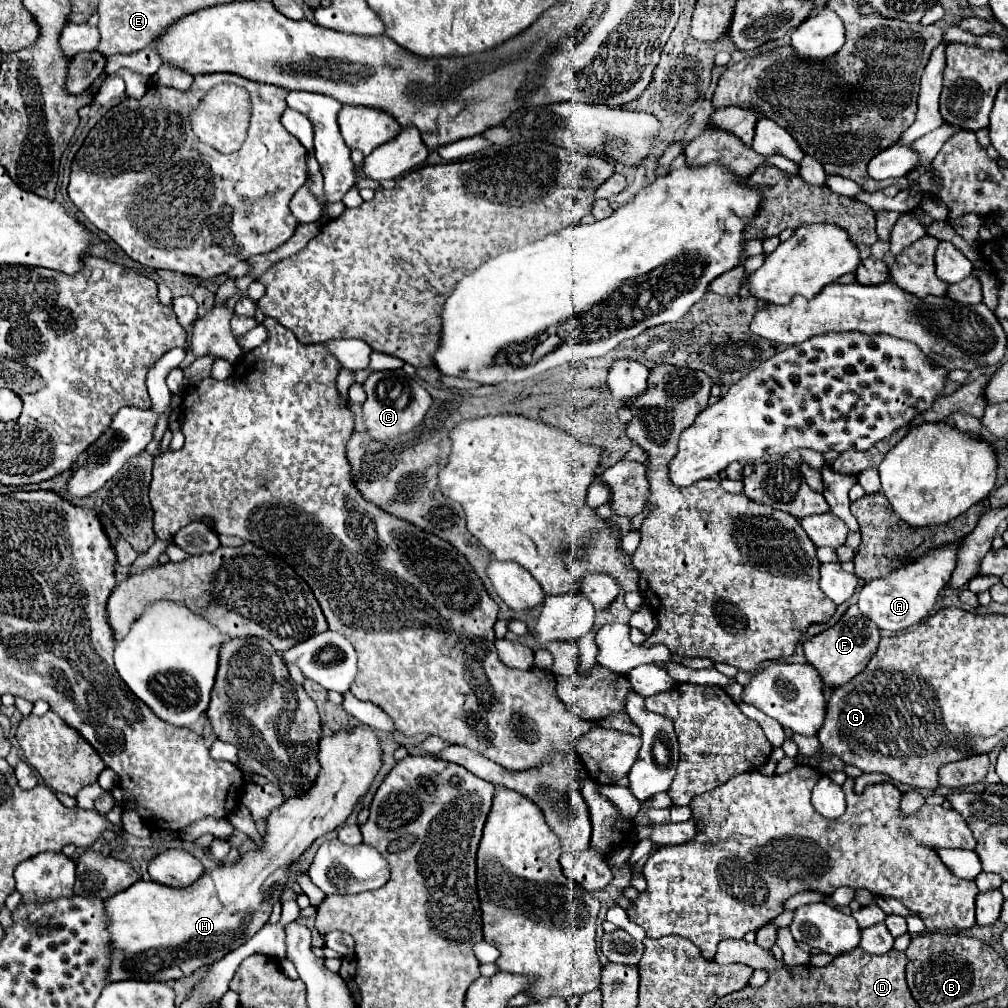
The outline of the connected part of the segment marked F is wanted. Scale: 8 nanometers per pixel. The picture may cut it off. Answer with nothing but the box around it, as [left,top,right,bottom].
[803,604,879,688]

